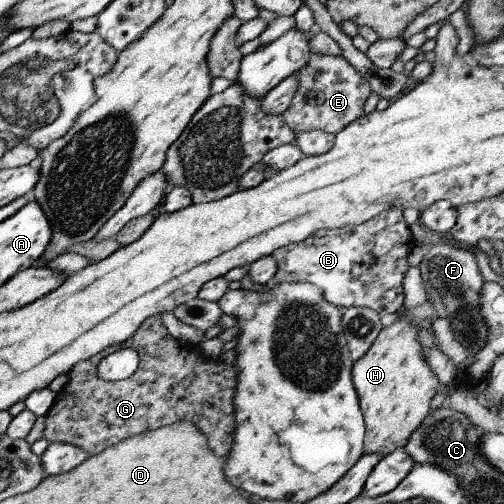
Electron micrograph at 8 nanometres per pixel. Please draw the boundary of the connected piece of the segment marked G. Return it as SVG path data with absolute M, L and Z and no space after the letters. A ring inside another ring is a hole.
M161 313L149 316L135 330L131 338L121 344L111 346L87 360L77 362L67 374L67 382L59 392L45 418L43 439L47 443L63 443L81 448L88 456L102 452L117 442L126 440L145 430L155 430L179 420L193 420L195 426L205 434L206 444L215 456L227 457L233 437L233 406L231 398L235 392L235 366L225 366L220 360L207 360L198 345L188 344L172 338L161 322ZM119 349L132 349L137 352L137 369L123 381L103 381L98 379L96 367L110 353Z

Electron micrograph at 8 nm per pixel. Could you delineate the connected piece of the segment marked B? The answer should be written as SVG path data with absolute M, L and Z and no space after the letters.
M383 210L374 218L359 225L347 224L339 228L317 230L309 234L301 242L287 244L271 252L269 256L275 260L277 268L271 282L293 284L293 282L309 282L321 290L323 300L327 304L344 311L347 308L369 308L379 317L397 313L403 306L403 276L408 270L407 256L414 247L411 242L409 228L399 210Z

